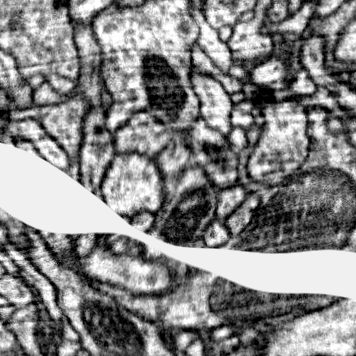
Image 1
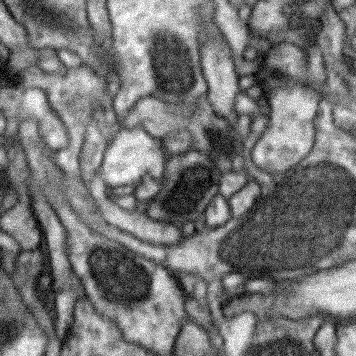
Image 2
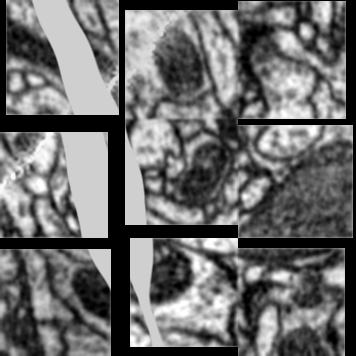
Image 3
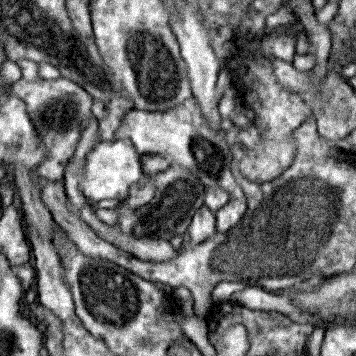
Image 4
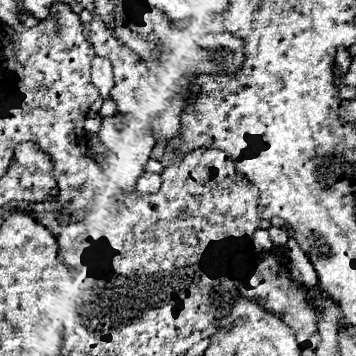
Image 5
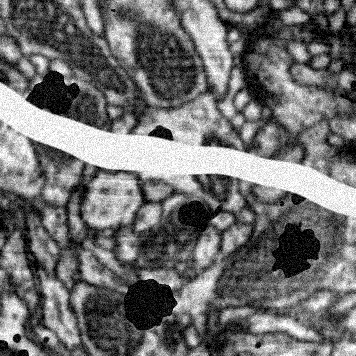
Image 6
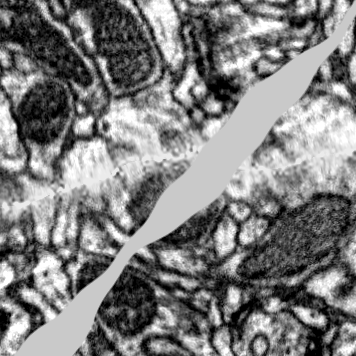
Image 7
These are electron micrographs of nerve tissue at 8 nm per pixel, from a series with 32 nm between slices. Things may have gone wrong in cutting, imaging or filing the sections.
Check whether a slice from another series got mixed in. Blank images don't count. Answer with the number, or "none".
5

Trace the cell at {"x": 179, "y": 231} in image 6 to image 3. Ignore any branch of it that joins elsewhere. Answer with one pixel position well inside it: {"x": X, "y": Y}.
{"x": 207, "y": 163}

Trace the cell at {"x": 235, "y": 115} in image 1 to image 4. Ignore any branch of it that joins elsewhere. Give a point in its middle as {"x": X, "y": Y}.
{"x": 227, "y": 107}

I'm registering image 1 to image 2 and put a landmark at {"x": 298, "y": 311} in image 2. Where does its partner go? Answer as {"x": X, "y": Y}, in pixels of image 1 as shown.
{"x": 295, "y": 355}

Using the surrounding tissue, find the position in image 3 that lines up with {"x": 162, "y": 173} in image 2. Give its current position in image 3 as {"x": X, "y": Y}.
{"x": 181, "y": 154}

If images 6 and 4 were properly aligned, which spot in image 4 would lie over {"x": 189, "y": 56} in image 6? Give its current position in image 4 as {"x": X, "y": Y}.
{"x": 175, "y": 58}

